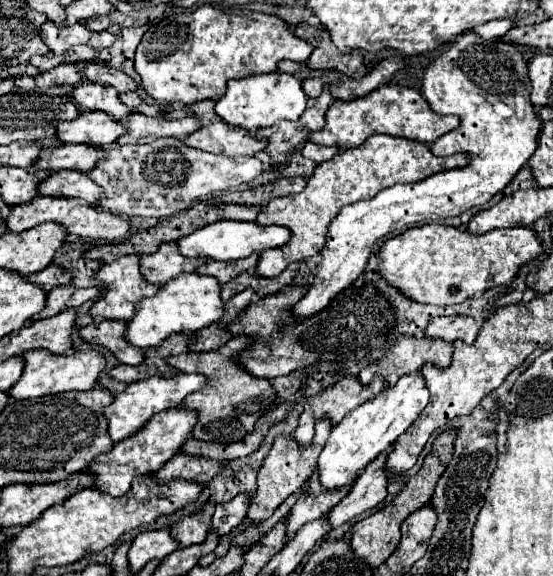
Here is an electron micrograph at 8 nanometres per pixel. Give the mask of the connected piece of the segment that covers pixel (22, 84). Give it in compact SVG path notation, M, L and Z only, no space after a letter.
M64 62L54 70L42 72L38 76L18 76L16 88L36 90L36 88L54 88L54 86L78 86L82 82L82 64Z

